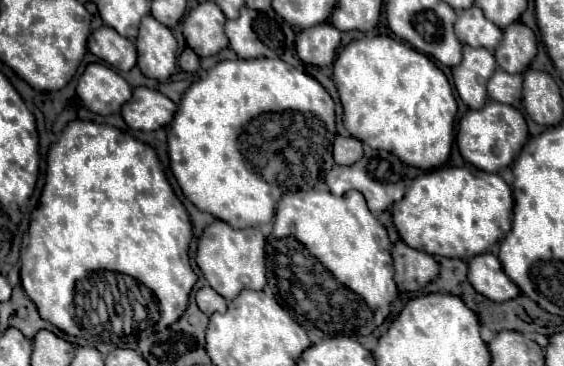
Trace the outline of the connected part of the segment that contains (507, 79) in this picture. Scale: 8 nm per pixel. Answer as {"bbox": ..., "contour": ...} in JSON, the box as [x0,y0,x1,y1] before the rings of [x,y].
{"bbox":[488,69,522,107],"contour":[[[498,69],[488,81],[488,95],[494,101],[520,107],[522,105],[522,75],[512,75]]]}

